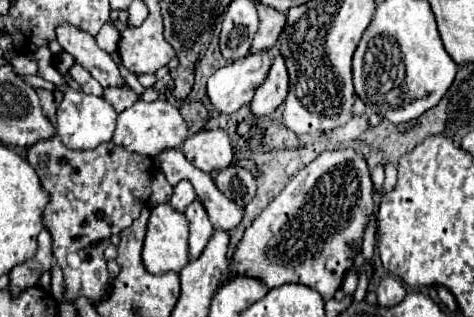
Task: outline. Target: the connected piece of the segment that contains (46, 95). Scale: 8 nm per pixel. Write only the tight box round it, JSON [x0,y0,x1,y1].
[37,88,57,120]

